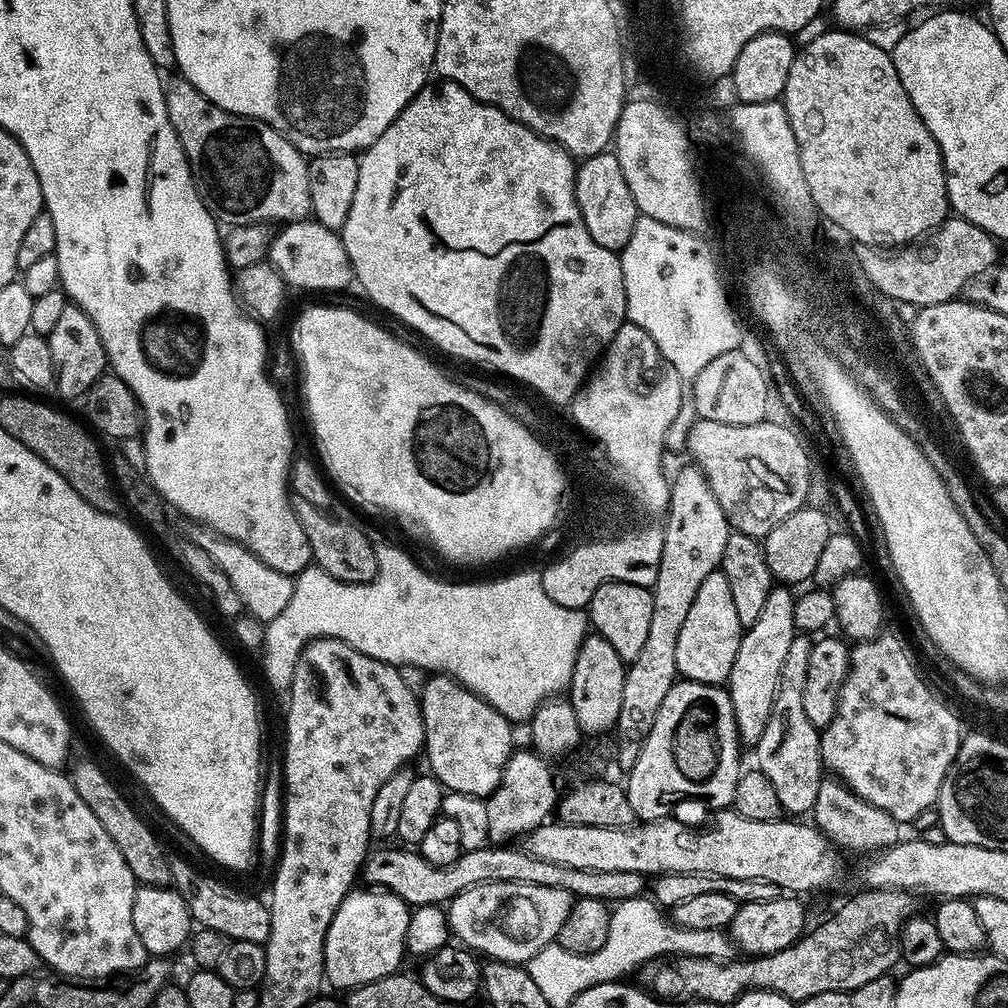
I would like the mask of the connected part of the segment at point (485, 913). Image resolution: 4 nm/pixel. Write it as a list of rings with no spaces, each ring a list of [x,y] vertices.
[[[490,882],[489,884],[475,884],[453,896],[446,905],[448,914],[448,927],[451,935],[456,936],[464,948],[479,954],[488,960],[501,960],[511,964],[527,965],[538,950],[547,944],[553,943],[556,938],[558,925],[570,914],[574,903],[571,892],[558,890],[558,886],[536,886],[526,882]]]

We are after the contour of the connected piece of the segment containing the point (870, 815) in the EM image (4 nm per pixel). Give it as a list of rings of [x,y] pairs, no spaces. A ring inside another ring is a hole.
[[[839,778],[821,779],[818,786],[818,798],[814,798],[810,816],[815,827],[819,828],[837,849],[843,850],[845,853],[848,851],[875,854],[880,849],[897,843],[902,836],[901,825],[894,817],[886,814],[886,810],[878,810],[878,806],[874,806],[863,800],[858,794],[854,794]]]

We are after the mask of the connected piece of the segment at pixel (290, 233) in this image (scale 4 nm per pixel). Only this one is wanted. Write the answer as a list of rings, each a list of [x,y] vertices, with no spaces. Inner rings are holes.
[[[314,218],[307,220],[293,220],[285,223],[281,232],[277,231],[272,237],[272,244],[268,247],[267,259],[272,267],[276,268],[280,277],[284,279],[285,285],[289,289],[305,288],[308,292],[336,292],[339,288],[344,288],[349,283],[353,283],[352,263],[346,254],[341,233],[334,228],[327,228],[319,224]]]

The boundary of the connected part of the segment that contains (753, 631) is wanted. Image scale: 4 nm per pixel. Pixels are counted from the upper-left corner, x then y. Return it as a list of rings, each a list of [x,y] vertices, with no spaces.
[[[773,586],[770,594],[766,594],[766,606],[762,606],[758,622],[743,629],[738,654],[734,654],[734,666],[728,675],[726,687],[734,706],[741,745],[755,746],[758,738],[762,738],[762,730],[766,730],[766,722],[770,718],[770,710],[774,706],[780,685],[782,662],[786,662],[790,642],[798,634],[798,629],[794,626],[793,599],[791,587]]]

